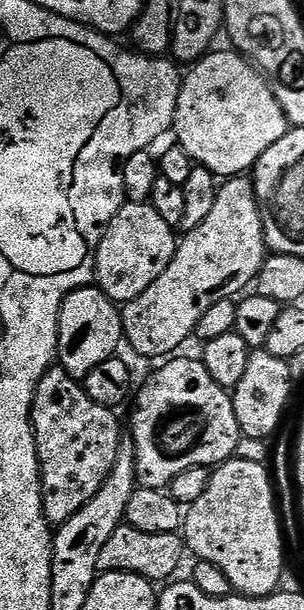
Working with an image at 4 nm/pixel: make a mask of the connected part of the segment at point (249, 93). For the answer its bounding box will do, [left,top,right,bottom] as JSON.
[173,51,288,179]

